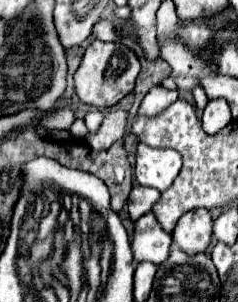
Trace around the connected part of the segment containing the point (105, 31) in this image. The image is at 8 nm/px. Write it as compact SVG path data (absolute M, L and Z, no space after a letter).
M103 19L95 25L93 29L93 37L99 39L99 41L115 41L115 29L113 29L113 23L109 19Z

